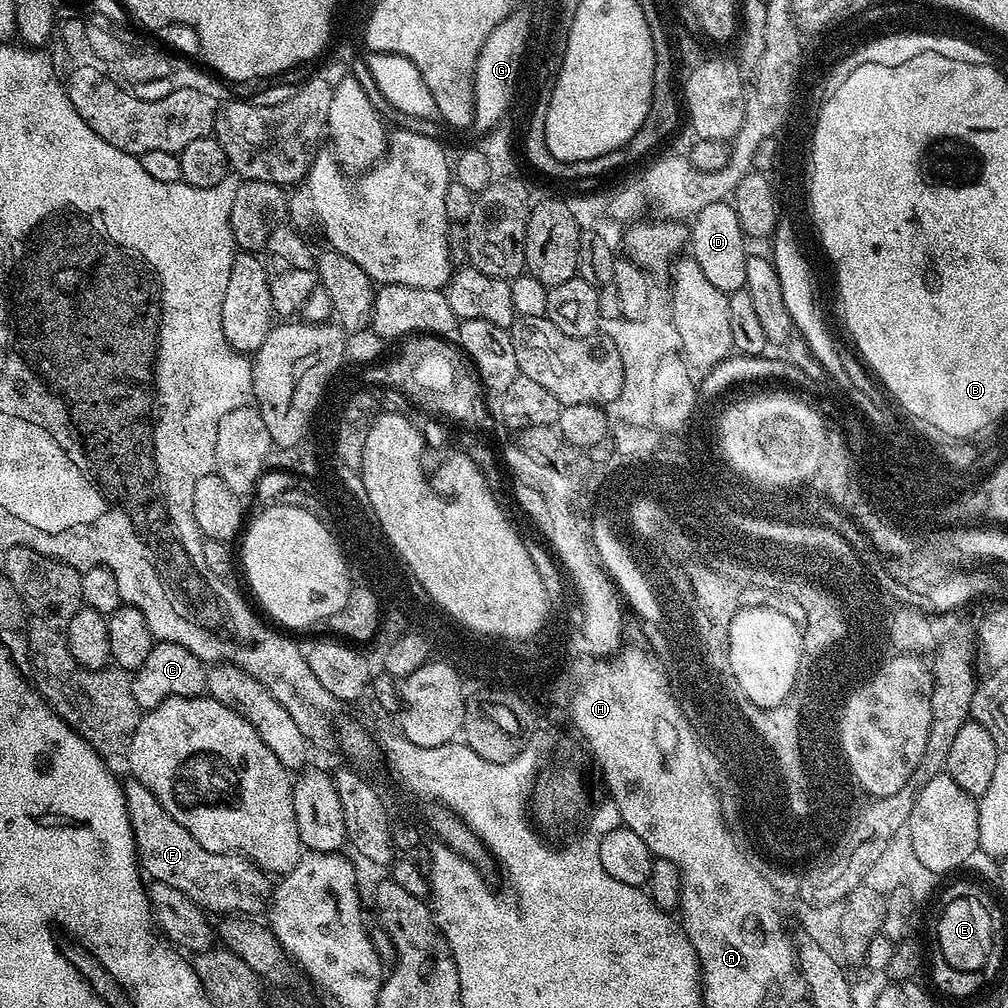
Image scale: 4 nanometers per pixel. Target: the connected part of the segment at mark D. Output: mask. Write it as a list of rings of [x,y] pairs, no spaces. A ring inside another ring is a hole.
[[[727,199],[711,202],[702,210],[698,210],[690,220],[690,256],[702,266],[702,274],[706,274],[718,290],[729,294],[737,292],[746,282],[746,262],[750,249],[746,245],[746,237],[738,222],[738,214],[732,209]]]

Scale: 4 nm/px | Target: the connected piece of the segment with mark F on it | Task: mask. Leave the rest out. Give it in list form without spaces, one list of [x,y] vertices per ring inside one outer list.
[[[131,778],[122,784],[126,798],[126,810],[132,827],[132,837],[136,843],[136,858],[143,875],[149,881],[166,882],[174,890],[182,890],[199,908],[209,914],[239,914],[255,917],[269,907],[274,884],[269,873],[246,857],[231,852],[211,852],[206,850],[142,786],[142,782]]]

